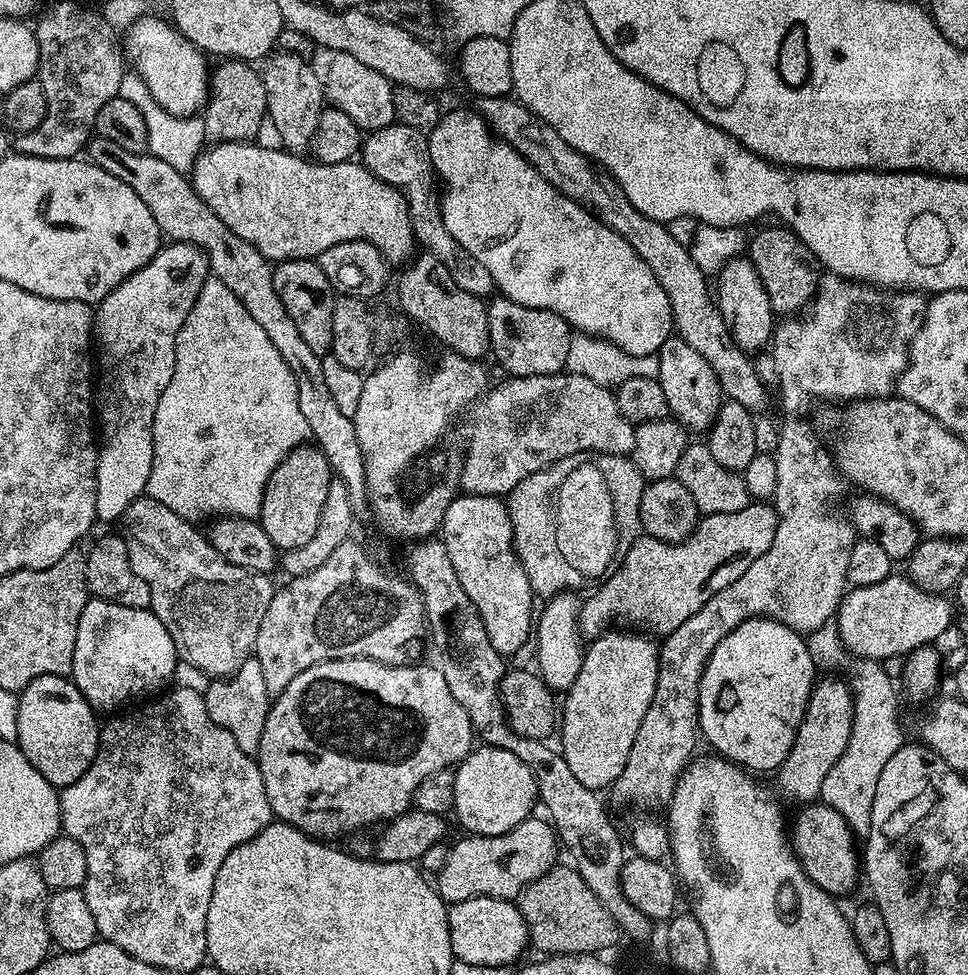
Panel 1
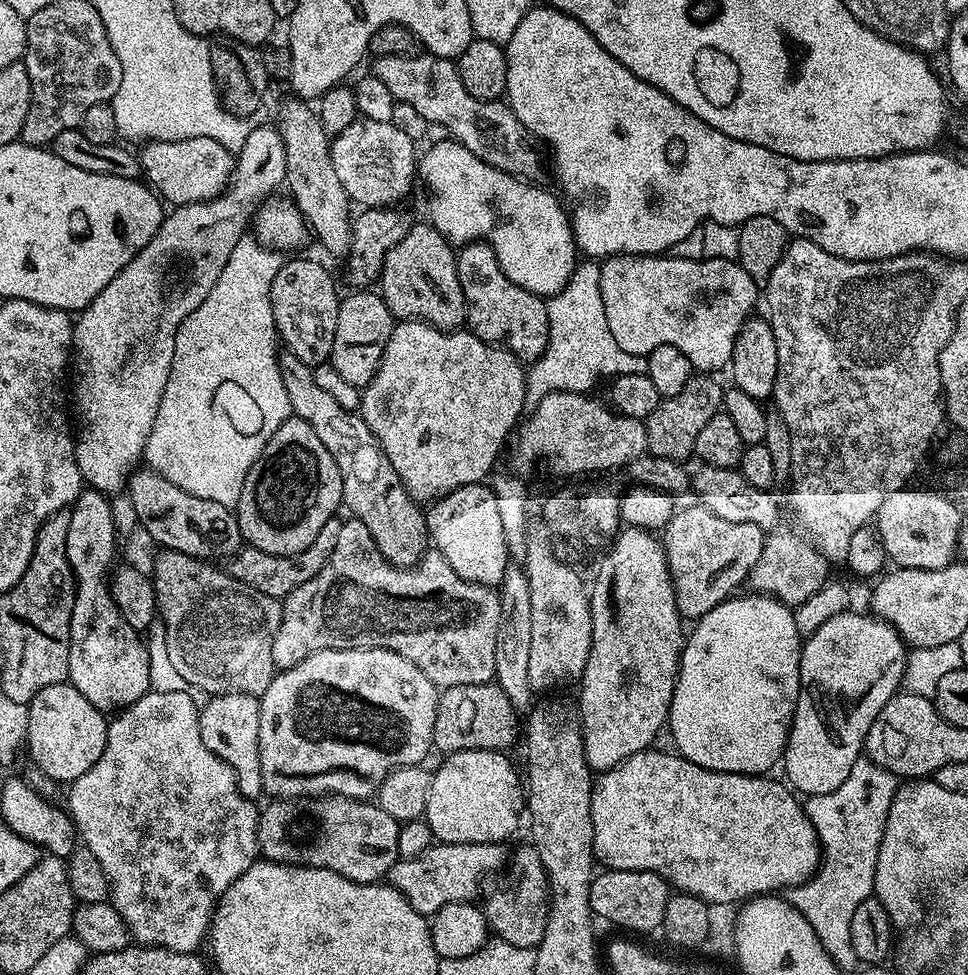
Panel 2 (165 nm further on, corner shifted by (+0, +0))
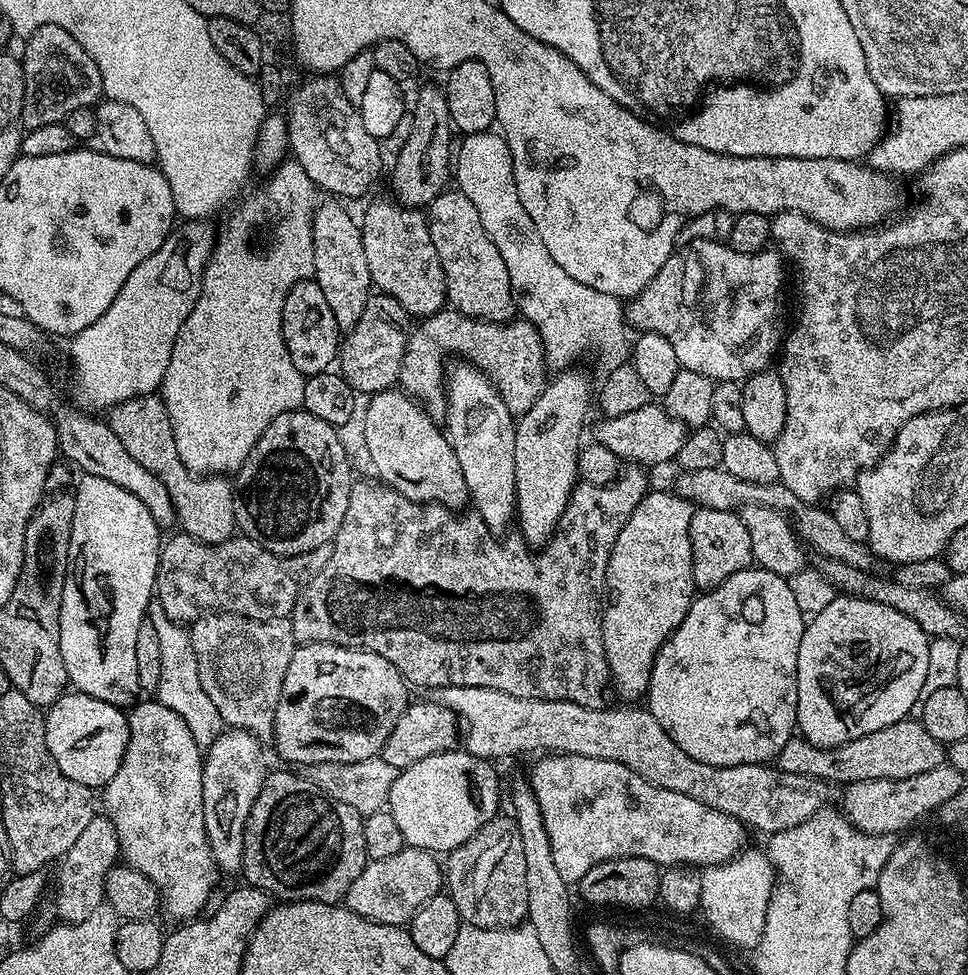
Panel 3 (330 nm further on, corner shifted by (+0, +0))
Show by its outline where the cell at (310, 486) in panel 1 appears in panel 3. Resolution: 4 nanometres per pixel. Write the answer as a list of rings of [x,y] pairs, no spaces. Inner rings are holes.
[[[297,410],[295,412],[283,412],[274,417],[270,426],[258,438],[258,442],[250,450],[250,454],[244,459],[244,464],[239,468],[238,475],[234,480],[236,494],[236,526],[243,535],[248,536],[254,542],[258,542],[266,550],[270,550],[279,556],[293,556],[294,554],[306,554],[306,550],[314,550],[314,546],[331,544],[338,534],[338,526],[342,526],[342,518],[346,518],[346,506],[350,506],[350,490],[354,483],[352,468],[348,465],[348,452],[340,441],[340,436],[335,427],[322,418],[314,418],[314,414]]]

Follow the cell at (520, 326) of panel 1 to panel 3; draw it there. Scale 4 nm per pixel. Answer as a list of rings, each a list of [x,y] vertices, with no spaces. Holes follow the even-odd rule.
[[[445,190],[427,205],[426,215],[430,238],[434,238],[434,250],[438,250],[438,262],[442,262],[442,270],[446,274],[447,303],[457,312],[475,320],[509,323],[518,312],[510,274],[502,254],[498,252],[498,246],[482,226],[482,218],[478,218],[474,202],[470,202],[470,198],[459,190]]]

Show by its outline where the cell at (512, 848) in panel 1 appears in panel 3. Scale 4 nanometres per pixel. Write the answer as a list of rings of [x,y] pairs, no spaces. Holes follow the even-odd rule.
[[[407,846],[390,858],[369,860],[362,874],[358,874],[354,882],[350,882],[343,903],[354,914],[376,924],[407,925],[415,912],[423,904],[430,902],[430,898],[441,895],[445,887],[446,876],[442,871],[441,861],[439,864],[436,860],[439,860],[437,853]]]

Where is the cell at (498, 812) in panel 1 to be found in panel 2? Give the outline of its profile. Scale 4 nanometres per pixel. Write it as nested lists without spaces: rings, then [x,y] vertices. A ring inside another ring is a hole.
[[[461,750],[460,752],[451,753],[448,760],[440,769],[432,772],[432,785],[430,786],[430,798],[426,802],[426,810],[423,819],[427,820],[433,837],[442,844],[504,844],[516,832],[520,820],[522,824],[522,813],[526,808],[526,792],[522,787],[522,776],[516,773],[516,768],[507,760],[504,752],[491,752],[490,750]]]

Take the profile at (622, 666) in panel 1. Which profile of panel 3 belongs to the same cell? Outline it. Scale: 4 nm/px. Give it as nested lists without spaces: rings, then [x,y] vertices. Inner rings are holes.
[[[649,491],[648,495],[638,502],[630,514],[608,563],[608,583],[606,585],[606,603],[602,618],[602,646],[606,650],[608,675],[611,687],[621,696],[621,701],[636,702],[647,693],[652,677],[652,667],[656,655],[664,643],[674,634],[674,630],[686,618],[698,589],[694,582],[692,569],[692,543],[690,542],[690,518],[694,504],[677,496],[675,491]]]

